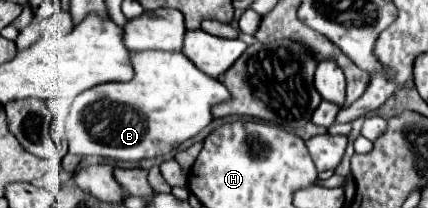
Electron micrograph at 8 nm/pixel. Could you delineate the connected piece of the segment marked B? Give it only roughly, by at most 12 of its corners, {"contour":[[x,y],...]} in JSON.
{"contour":[[181,52],[81,92],[71,154],[165,156],[231,98]]}

